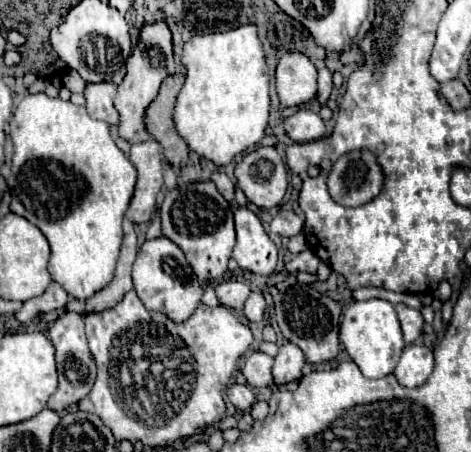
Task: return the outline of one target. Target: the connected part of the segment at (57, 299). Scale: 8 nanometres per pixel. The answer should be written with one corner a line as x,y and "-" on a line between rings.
50,282
50,286
46,288
46,292
42,296
36,296
36,298
30,298
30,300
24,302
20,312
16,312
16,318
22,324
28,324
38,314
46,314
46,312
64,308
66,302
68,302
66,290
58,282

